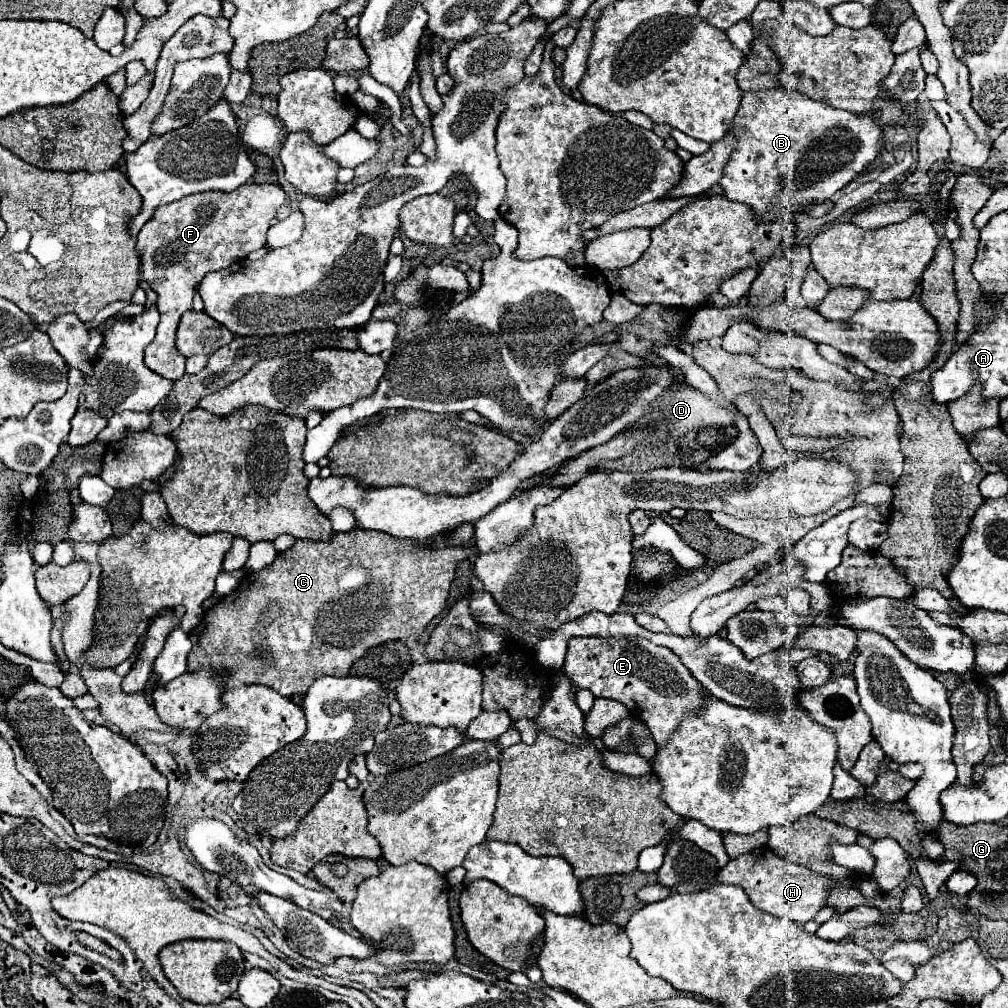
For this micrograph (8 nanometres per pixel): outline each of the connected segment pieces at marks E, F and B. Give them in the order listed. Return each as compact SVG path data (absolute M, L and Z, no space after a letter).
M599 636L573 638L573 640L569 640L563 672L577 690L585 688L585 690L593 692L597 698L613 698L613 700L625 704L633 718L639 718L647 724L647 728L655 736L657 746L667 742L673 728L677 728L677 724L689 710L697 710L703 704L705 690L691 676L691 672L683 666L683 662L669 648L657 646L651 640L639 638L639 636L633 636L633 638L599 638Z
M243 184L231 194L223 192L203 192L185 196L179 202L173 202L165 208L157 208L157 216L149 220L139 232L139 256L143 260L141 276L151 284L157 292L157 310L161 314L161 322L157 326L155 340L145 348L145 364L155 374L167 380L179 380L185 374L185 358L175 348L175 328L183 312L193 308L193 292L197 284L203 280L207 272L229 268L233 262L247 258L249 252L259 250L267 244L269 220L275 218L275 210L287 202L287 194L279 184Z
M783 86L745 92L729 134L735 138L735 146L723 168L719 186L723 188L723 196L729 200L751 206L759 222L795 222L809 204L829 200L835 192L857 178L883 148L883 126L875 120L875 114L851 114L841 108L833 108L827 102L811 100L801 92L791 92Z

